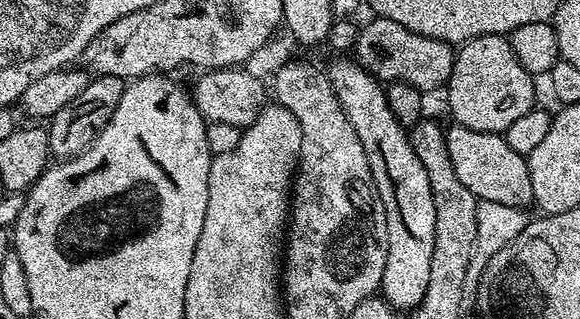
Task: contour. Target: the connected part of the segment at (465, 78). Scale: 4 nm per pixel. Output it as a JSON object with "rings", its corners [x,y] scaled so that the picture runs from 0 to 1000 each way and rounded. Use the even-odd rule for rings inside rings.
{"rings":[[[869,110],[821,113],[793,141],[781,179],[771,266],[774,351],[786,386],[812,408],[867,420],[881,382],[922,335],[919,263],[921,241],[895,207],[895,182],[888,182],[888,157]]]}

